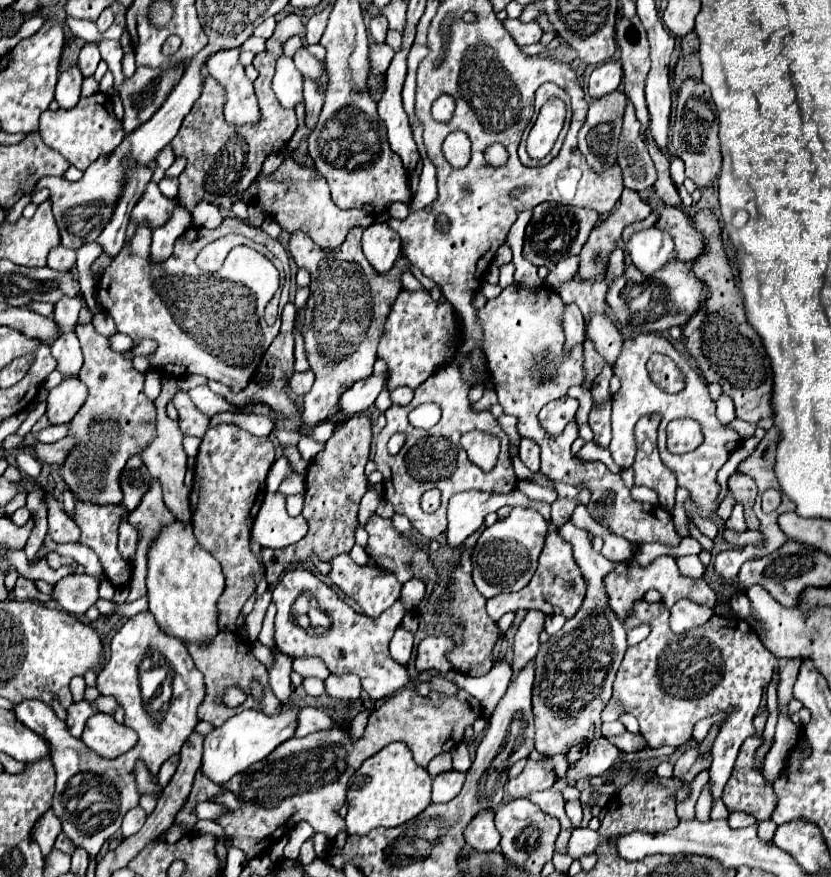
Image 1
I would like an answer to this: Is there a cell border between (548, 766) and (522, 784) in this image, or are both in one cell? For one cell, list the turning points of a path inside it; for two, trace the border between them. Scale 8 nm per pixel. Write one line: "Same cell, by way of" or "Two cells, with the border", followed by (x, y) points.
Same cell, by way of (545, 763)

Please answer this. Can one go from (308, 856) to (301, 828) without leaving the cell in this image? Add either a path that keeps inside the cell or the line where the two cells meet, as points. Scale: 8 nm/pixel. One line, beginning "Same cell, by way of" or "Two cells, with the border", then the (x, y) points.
Two cells, with the border (298, 860), (301, 846), (308, 839), (311, 839)

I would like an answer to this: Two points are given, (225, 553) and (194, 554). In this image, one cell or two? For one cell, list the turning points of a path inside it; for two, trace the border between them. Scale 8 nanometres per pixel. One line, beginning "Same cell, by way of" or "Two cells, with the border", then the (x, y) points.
Two cells, with the border (191, 522), (198, 543), (220, 562), (222, 573), (225, 577), (225, 589), (217, 604), (219, 631)

